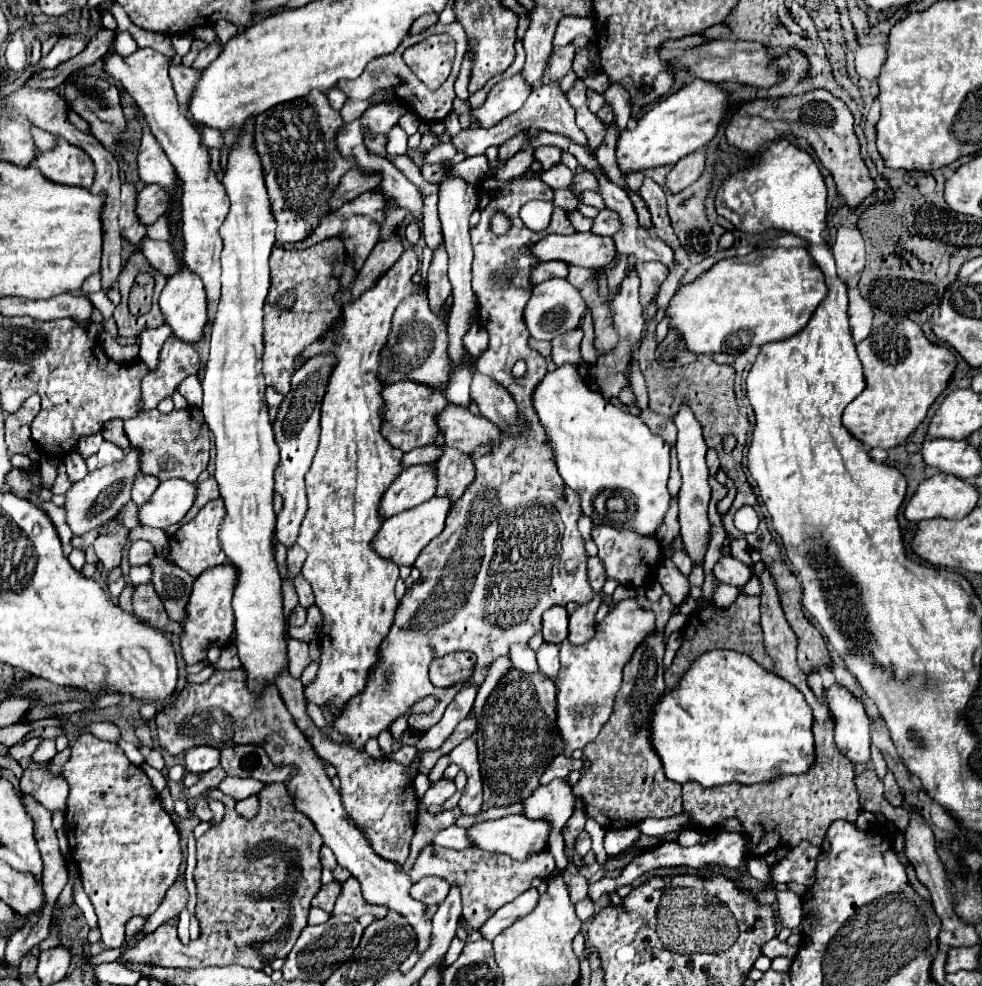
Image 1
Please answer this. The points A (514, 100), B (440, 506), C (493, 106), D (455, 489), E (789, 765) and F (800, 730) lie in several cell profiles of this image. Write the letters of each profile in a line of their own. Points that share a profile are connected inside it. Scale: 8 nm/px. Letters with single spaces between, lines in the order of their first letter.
A C
B
D
E F

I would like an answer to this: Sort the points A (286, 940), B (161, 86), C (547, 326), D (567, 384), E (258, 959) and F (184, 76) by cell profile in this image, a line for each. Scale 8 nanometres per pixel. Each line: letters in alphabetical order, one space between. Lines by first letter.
A E
B
C
D
F

